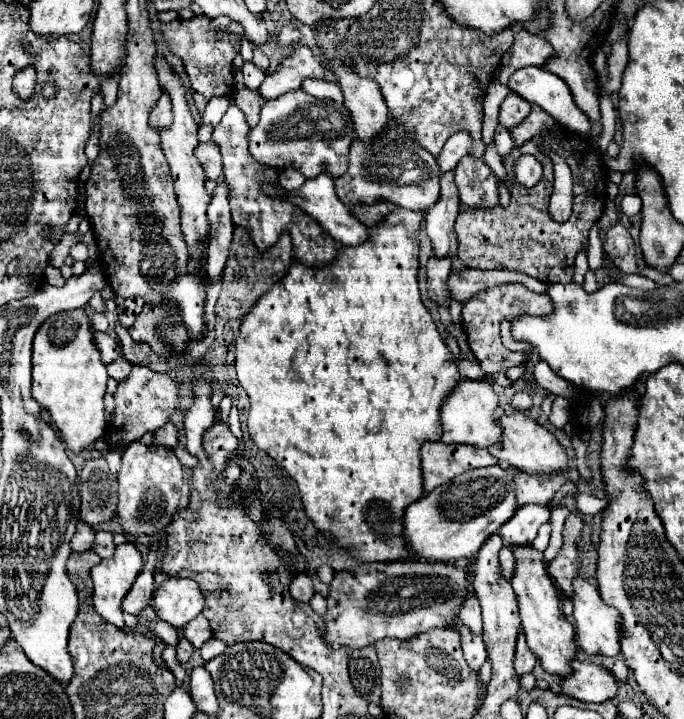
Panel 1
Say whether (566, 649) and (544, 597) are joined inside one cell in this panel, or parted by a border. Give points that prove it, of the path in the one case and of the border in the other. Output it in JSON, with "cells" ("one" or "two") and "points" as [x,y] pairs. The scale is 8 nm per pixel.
{"cells":"one","points":[[555,623]]}

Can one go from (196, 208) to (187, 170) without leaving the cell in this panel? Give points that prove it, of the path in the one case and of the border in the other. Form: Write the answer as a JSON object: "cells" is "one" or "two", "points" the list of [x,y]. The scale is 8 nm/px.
{"cells":"one","points":[[189,189]]}

